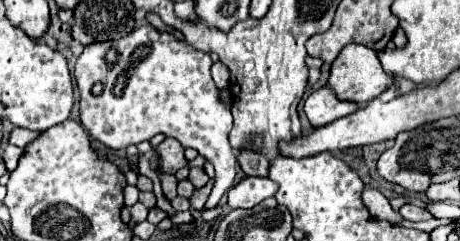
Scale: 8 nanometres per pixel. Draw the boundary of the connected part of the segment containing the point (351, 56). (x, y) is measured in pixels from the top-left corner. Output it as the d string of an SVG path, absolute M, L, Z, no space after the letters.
M346 45L346 49L342 49L342 53L334 59L328 79L328 85L334 89L338 99L354 101L354 103L368 103L376 99L382 91L390 87L390 83L394 83L394 79L384 73L376 53L370 47L362 47L362 45Z

